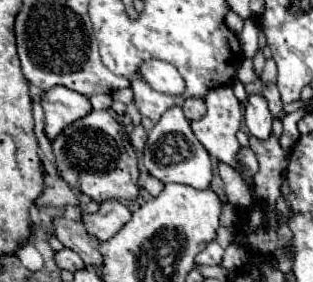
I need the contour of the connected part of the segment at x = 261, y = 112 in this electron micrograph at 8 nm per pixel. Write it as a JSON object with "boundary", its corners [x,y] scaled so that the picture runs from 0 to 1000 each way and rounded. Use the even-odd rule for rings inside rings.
{"boundary":[[[796,337],[796,358],[783,372],[783,443],[808,486],[859,493],[859,479],[872,472],[872,408],[853,387],[847,344]]]}

